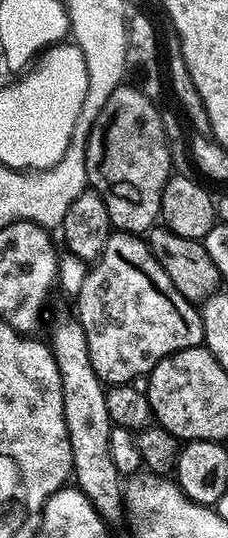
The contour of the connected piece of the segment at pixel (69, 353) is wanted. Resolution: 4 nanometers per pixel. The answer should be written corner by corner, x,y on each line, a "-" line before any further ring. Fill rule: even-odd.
72,319
57,327
50,338
52,356
62,377
63,416
66,417
67,436
70,437
73,478
75,484
95,506
106,521
112,521
124,509
122,476
109,455
112,423
106,408
106,389
90,365
86,333
79,320

